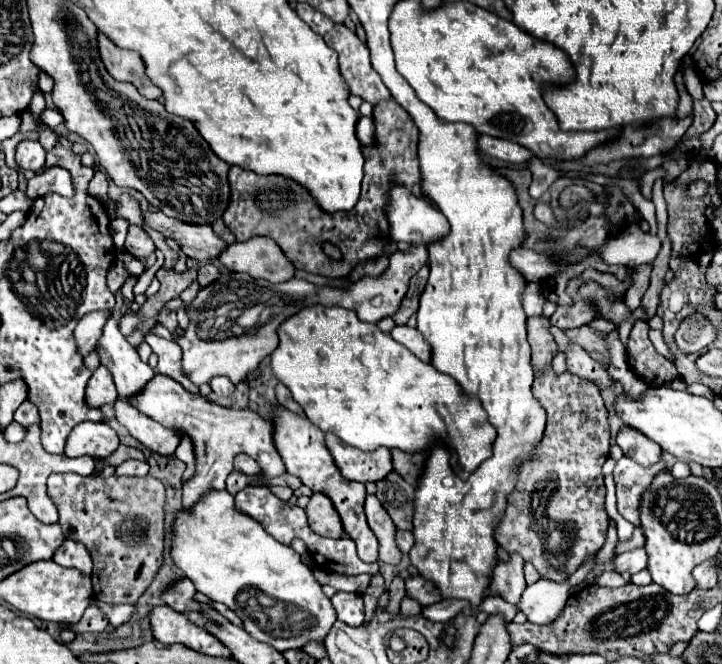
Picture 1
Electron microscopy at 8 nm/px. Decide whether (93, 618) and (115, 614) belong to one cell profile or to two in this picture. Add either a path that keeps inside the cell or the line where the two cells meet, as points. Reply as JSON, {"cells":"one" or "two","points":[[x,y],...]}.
{"cells":"two","points":[[89,605],[95,604],[97,607],[99,607],[101,611],[103,611],[104,616],[108,619],[108,624],[110,628]]}

